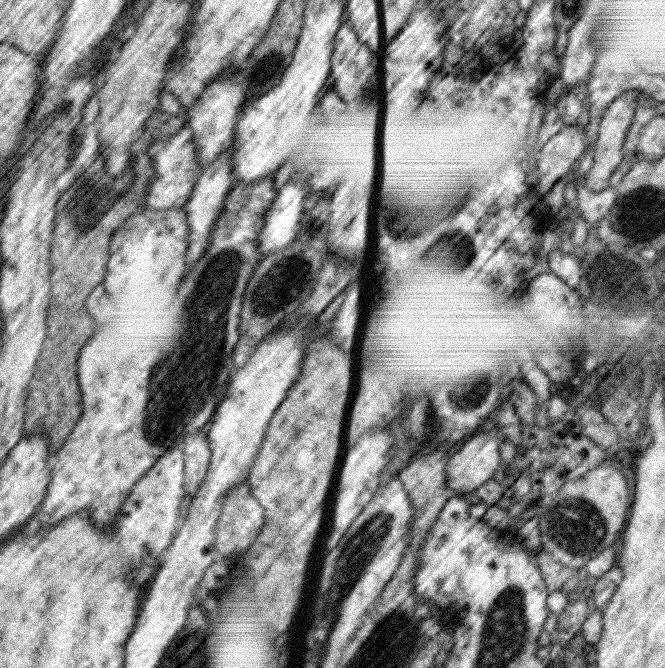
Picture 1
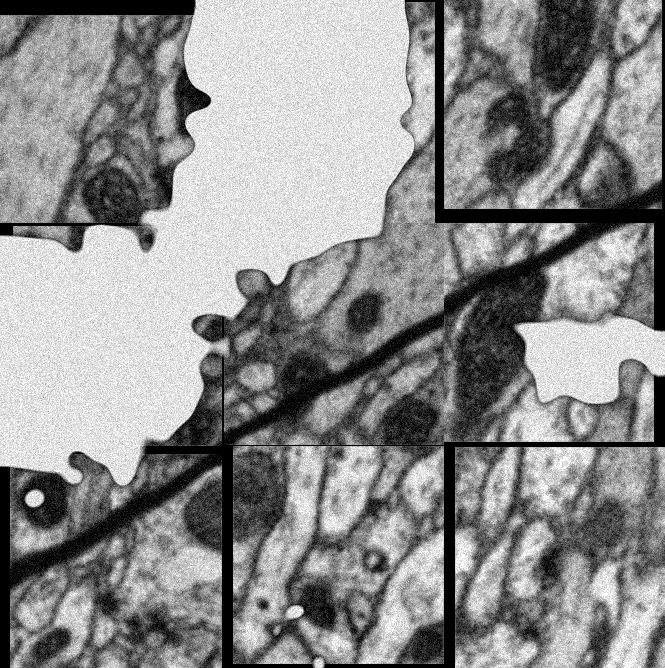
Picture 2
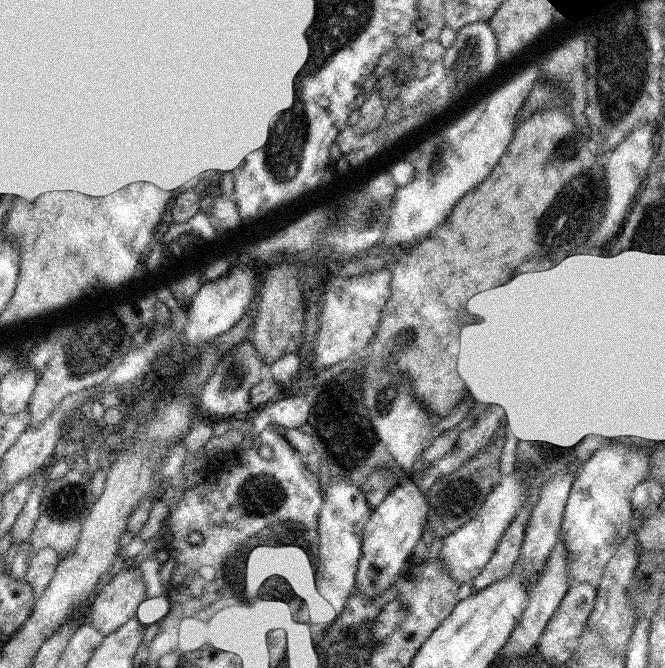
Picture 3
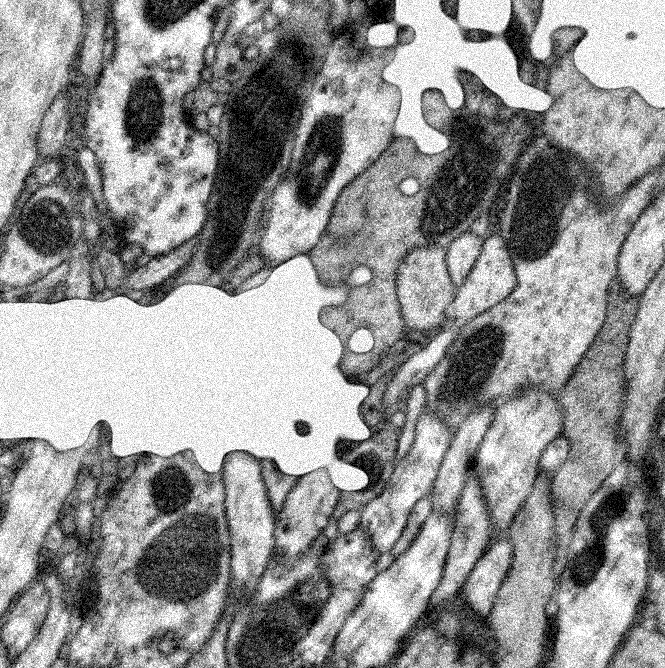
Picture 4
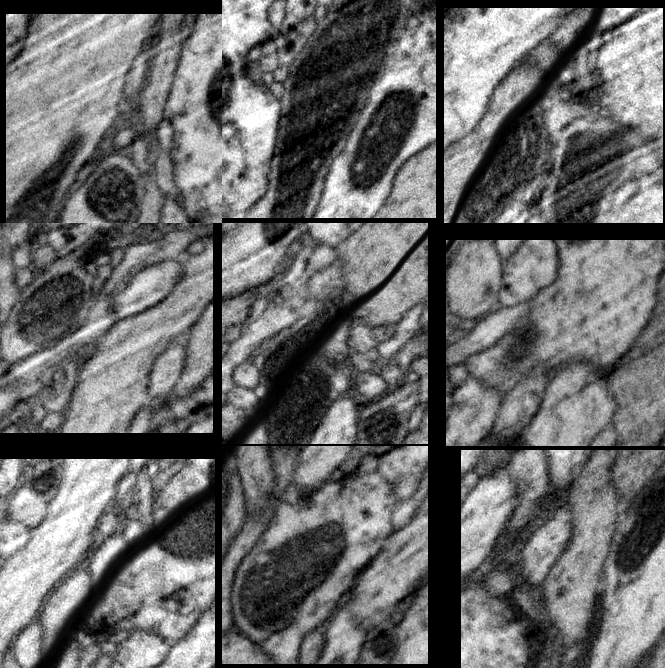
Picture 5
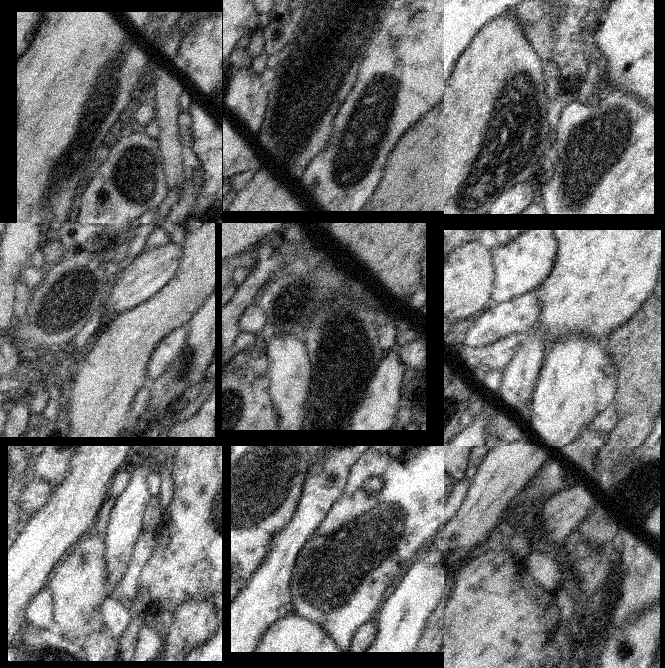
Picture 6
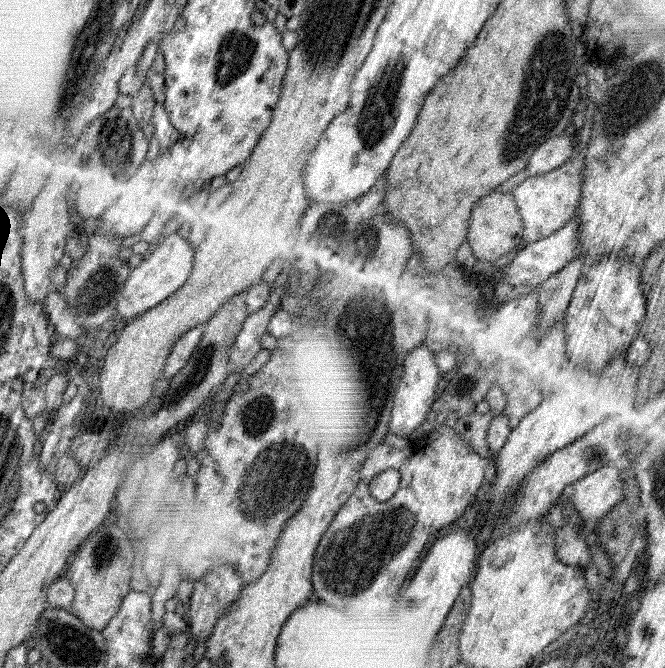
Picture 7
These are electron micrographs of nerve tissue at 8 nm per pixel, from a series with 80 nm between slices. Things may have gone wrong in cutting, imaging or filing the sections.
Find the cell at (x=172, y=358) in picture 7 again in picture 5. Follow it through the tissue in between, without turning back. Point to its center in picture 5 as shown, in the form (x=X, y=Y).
(x=166, y=371)

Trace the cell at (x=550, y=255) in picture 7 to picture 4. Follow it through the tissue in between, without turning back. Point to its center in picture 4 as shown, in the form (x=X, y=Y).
(x=413, y=372)

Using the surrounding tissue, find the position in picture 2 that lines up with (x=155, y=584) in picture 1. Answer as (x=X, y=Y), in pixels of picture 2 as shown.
(x=574, y=161)

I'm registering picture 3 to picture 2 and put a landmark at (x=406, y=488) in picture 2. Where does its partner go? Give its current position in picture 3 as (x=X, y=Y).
(x=439, y=563)

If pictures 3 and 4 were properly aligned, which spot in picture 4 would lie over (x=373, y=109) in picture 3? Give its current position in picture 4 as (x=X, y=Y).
(x=225, y=67)

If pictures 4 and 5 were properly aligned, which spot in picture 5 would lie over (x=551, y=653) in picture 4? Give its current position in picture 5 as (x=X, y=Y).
(x=593, y=637)

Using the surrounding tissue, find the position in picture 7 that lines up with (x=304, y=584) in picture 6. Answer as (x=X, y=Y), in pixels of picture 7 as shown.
(x=324, y=577)

